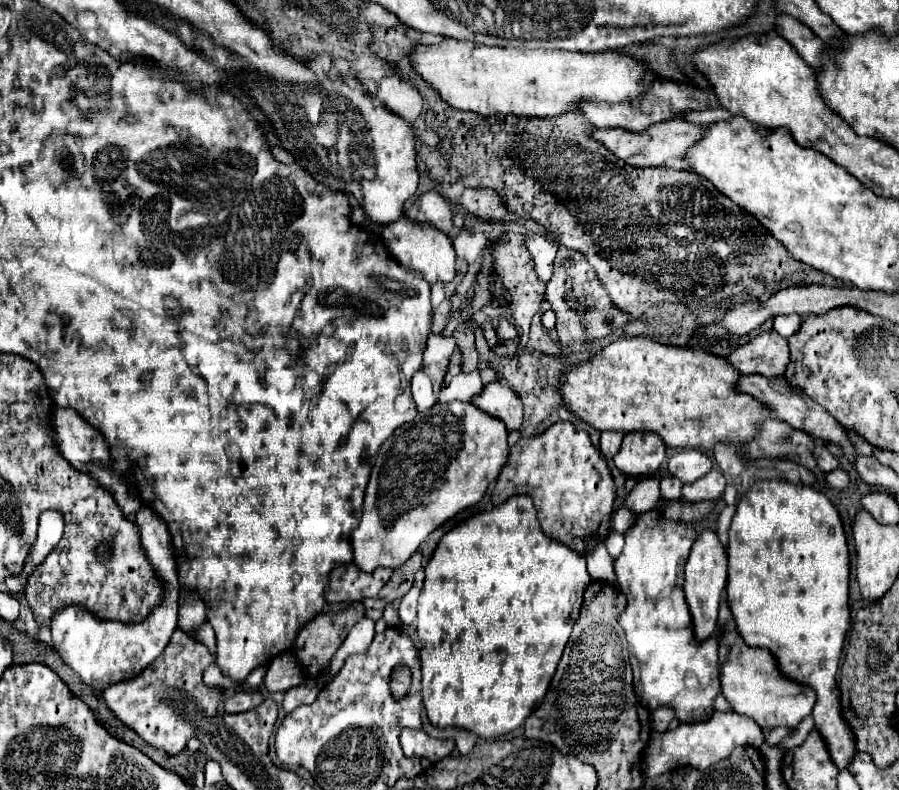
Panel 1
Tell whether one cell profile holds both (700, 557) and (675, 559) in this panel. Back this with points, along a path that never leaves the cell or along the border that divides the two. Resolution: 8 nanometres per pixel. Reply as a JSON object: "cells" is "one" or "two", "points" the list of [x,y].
{"cells":"two","points":[[698,534],[698,538],[691,548],[684,567],[683,586],[684,595],[691,611],[696,638]]}

